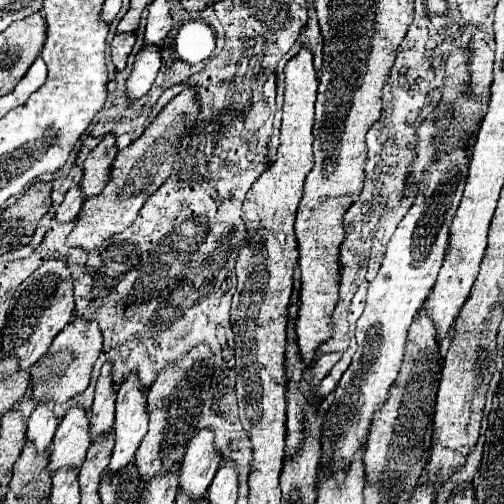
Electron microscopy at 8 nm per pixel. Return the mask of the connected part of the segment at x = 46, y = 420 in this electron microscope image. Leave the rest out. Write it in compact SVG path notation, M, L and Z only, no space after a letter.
M45 402L37 404L37 408L33 410L33 414L29 416L27 420L27 440L29 442L35 442L37 450L43 452L49 448L53 436L55 436L55 430L59 426L59 420Z

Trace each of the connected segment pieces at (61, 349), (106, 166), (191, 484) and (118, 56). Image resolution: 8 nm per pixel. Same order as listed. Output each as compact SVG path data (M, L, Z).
M75 318L59 332L59 336L55 336L53 344L43 354L43 358L39 358L39 362L35 362L29 368L33 396L37 396L39 400L53 400L55 404L63 404L81 394L91 382L91 370L101 354L101 348L103 348L103 336L99 324L95 320Z
M107 134L101 144L91 150L91 154L85 160L85 168L83 168L83 180L81 180L81 190L83 194L95 196L103 190L103 186L109 182L111 178L111 168L113 168L113 160L117 156L119 148L117 148L117 140L113 134Z
M203 428L189 442L181 464L179 488L187 492L193 500L203 498L211 478L221 466L221 452L215 448L215 434L209 428Z
M117 34L111 42L111 60L117 66L117 70L123 70L127 66L127 56L131 54L135 46L135 34Z

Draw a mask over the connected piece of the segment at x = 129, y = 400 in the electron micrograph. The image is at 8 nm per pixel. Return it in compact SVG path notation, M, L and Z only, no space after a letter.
M131 374L117 392L117 412L115 412L115 448L111 462L107 466L109 472L117 472L127 466L143 436L147 434L147 392L143 390L139 376Z

